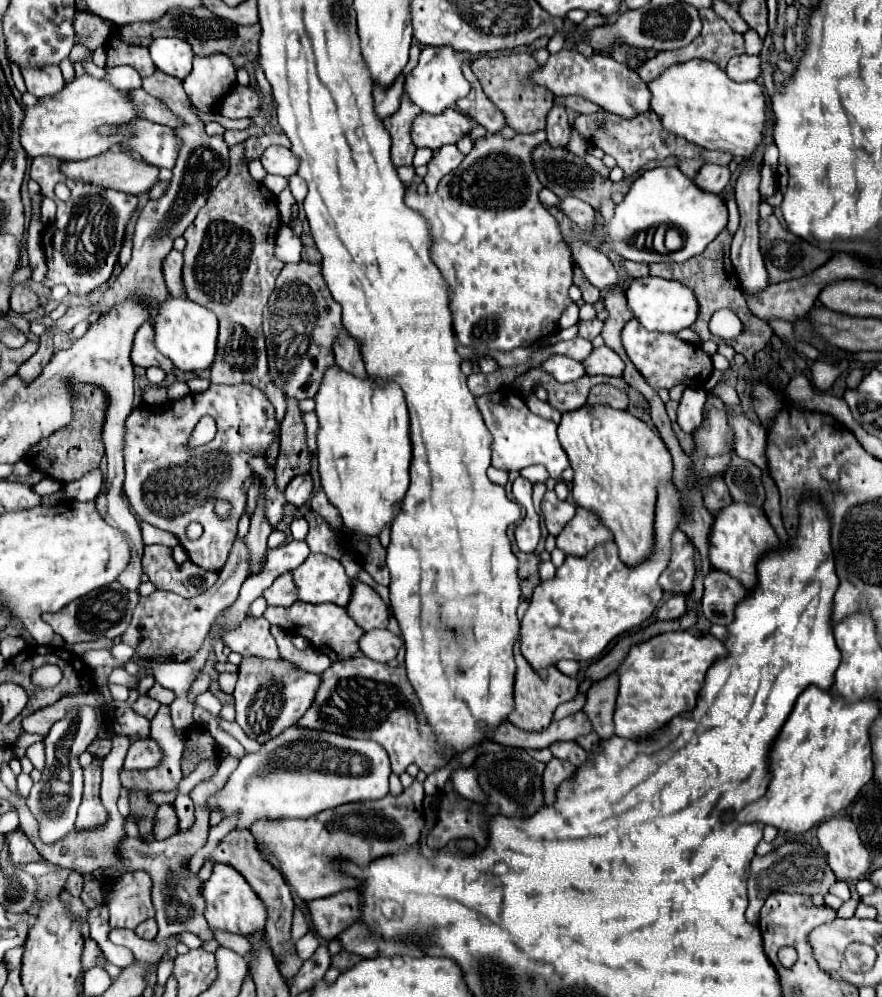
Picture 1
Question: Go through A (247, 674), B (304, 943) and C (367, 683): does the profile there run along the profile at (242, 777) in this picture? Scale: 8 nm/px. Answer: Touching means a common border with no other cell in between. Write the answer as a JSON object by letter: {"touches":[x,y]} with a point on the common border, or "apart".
{"A":{"touches":[278,734]},"B":"apart","C":{"touches":[352,738]}}

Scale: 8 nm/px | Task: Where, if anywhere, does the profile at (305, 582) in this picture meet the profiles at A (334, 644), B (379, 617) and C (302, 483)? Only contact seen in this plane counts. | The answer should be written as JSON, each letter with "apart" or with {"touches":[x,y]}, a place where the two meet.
{"A":{"touches":[321,603]},"B":{"touches":[350,593]},"C":"apart"}

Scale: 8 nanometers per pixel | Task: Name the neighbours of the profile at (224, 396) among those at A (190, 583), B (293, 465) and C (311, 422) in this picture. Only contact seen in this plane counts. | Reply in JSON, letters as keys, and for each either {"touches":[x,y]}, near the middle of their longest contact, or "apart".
{"A":{"touches":[201,566]},"B":{"touches":[279,431]},"C":"apart"}

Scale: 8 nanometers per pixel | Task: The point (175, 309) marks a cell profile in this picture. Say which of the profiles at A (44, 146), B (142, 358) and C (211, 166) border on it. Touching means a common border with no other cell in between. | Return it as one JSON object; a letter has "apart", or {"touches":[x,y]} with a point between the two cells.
{"A":"apart","B":{"touches":[157,348]},"C":{"touches":[158,305]}}

